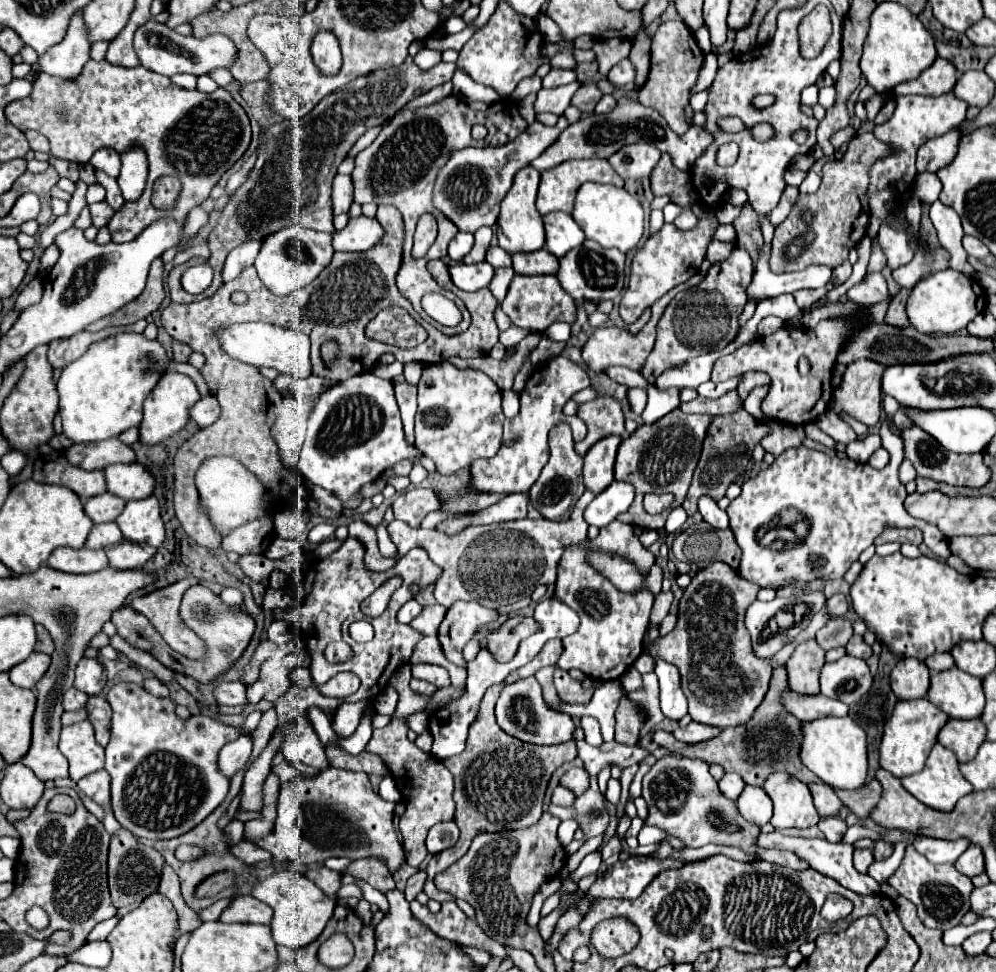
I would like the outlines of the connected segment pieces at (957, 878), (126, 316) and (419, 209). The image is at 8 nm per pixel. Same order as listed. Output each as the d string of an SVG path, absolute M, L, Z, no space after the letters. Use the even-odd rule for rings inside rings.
M912 845L906 847L906 855L900 867L892 873L888 883L908 901L918 907L918 917L926 927L950 929L960 923L960 917L970 909L970 891L974 889L970 877L954 871L954 865L932 865L922 855L914 851Z
M156 259L150 267L150 273L148 273L148 281L146 281L146 287L144 291L134 299L130 301L128 305L124 305L122 309L118 309L116 313L92 323L88 327L88 331L100 331L104 327L110 327L110 325L130 325L138 319L144 319L146 315L150 315L152 311L156 311L160 307L164 299L164 287L162 287L162 259Z
M450 95L450 97L444 97L440 103L434 103L434 105L430 105L430 107L424 107L424 109L418 109L418 111L400 111L400 113L396 113L394 119L390 121L390 125L386 125L386 127L380 131L380 135L374 139L374 143L356 155L356 167L354 167L354 171L352 171L352 179L354 179L354 201L360 203L360 205L364 205L364 203L394 205L394 207L402 213L404 223L406 223L406 239L404 239L404 265L400 267L400 271L398 271L398 281L396 281L396 283L398 283L398 289L402 291L402 295L404 295L406 299L412 301L414 309L422 315L424 321L428 321L430 325L434 325L438 331L442 331L442 333L446 333L446 335L456 335L456 333L466 331L468 325L470 325L470 313L468 313L468 309L464 307L464 303L462 303L460 299L456 299L454 293L448 293L444 287L440 287L440 285L434 281L434 277L430 275L430 271L426 269L426 263L428 263L430 259L442 259L442 257L446 257L446 253L448 253L448 243L450 243L450 241L454 239L454 235L458 233L458 227L456 227L450 219L447 219L437 211L434 208L434 203L432 203L432 199L434 199L434 181L436 181L436 175L438 175L438 171L446 165L446 161L450 159L450 155L452 155L454 151L464 149L464 147L500 147L500 145L506 145L506 143L514 141L526 127L528 127L526 121L524 121L524 119L520 117L520 113L518 113L518 105L516 105L514 101L510 101L510 99L496 101L496 103L492 105L492 109L486 109L486 111L472 111L472 109L468 109L468 105L466 105L462 99ZM476 123L482 123L482 125L486 125L486 129L488 129L488 135L486 135L486 139L482 139L482 141L474 141L474 139L470 137L470 129L472 129ZM426 211L430 211L430 213L435 215L438 224L438 234L434 245L428 249L428 253L426 253L424 257L420 257L420 259L414 259L414 257L412 257L412 237L414 237L414 229L416 229L418 217L420 217L422 213L426 213ZM426 293L440 293L440 295L452 299L452 301L458 305L458 309L462 311L460 327L444 327L444 325L436 323L436 321L422 309L422 303L420 303L420 301L422 301L422 297L424 297Z

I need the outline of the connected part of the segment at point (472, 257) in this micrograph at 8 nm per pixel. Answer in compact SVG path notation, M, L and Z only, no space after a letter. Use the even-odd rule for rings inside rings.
M476 239L472 251L462 259L462 263L480 263L480 261L484 261L484 257L486 257L486 247L488 247L488 241L482 241L482 243L480 243L480 239Z

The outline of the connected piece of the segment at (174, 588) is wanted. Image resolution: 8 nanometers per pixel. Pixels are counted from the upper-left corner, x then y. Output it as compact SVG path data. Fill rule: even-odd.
M186 577L186 579L182 579L182 581L176 581L176 583L168 585L168 587L156 589L156 591L152 591L152 593L146 593L146 595L136 597L136 599L130 601L130 607L132 607L134 611L146 615L146 617L150 619L150 623L162 633L162 637L166 639L166 643L168 643L174 651L182 653L182 655L188 657L188 659L204 659L206 653L208 653L206 643L200 641L200 637L198 637L194 631L190 631L188 627L184 627L184 623L180 623L180 619L178 619L178 607L180 607L182 593L184 593L190 585L196 585L196 583L198 583L198 579Z

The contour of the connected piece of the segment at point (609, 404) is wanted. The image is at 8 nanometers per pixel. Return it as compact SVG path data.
M596 397L594 401L580 403L576 415L588 427L588 435L584 437L584 441L576 443L576 453L580 457L584 457L586 451L596 441L600 441L600 439L604 439L608 435L618 435L622 439L628 437L628 433L624 433L624 415L622 415L622 409L610 397Z

